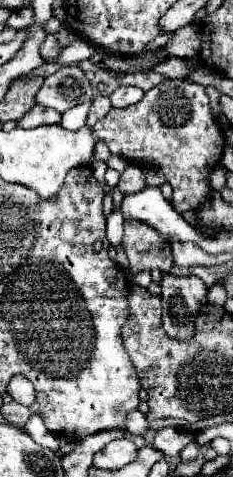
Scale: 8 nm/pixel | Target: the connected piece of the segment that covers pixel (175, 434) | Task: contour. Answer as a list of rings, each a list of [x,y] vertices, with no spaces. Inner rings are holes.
[[[162,428],[154,438],[154,448],[160,450],[164,456],[178,456],[180,450],[190,444],[194,436],[182,428]]]

